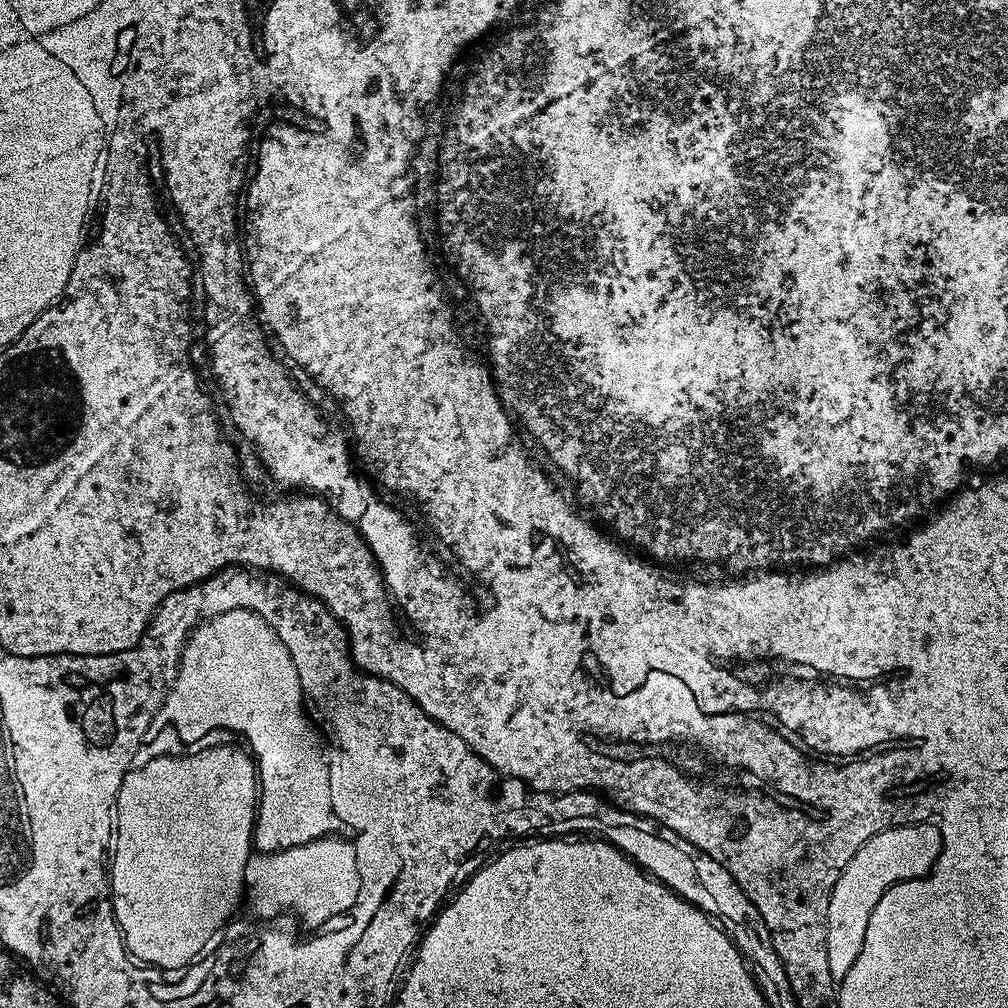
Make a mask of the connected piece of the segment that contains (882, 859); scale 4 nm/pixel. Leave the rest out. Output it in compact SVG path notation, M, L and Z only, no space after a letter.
M904 828L904 832L888 832L880 838L874 836L846 862L842 874L838 874L838 882L834 882L828 913L826 914L826 958L830 961L832 979L842 982L846 974L850 974L850 966L854 966L858 954L862 954L862 942L866 942L866 926L870 926L870 914L874 914L876 907L883 901L886 890L894 886L898 880L916 880L919 876L926 876L932 871L932 856L936 855L937 845L942 840L936 840L936 832L932 828Z

